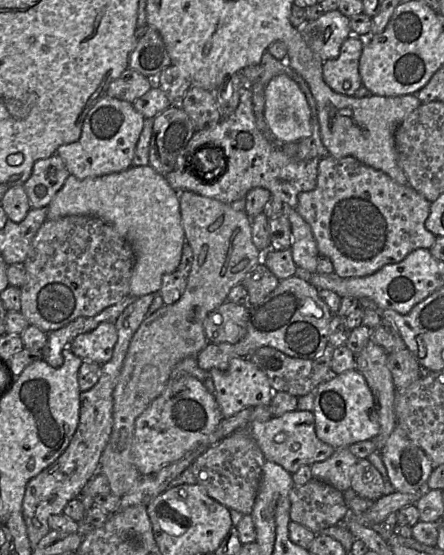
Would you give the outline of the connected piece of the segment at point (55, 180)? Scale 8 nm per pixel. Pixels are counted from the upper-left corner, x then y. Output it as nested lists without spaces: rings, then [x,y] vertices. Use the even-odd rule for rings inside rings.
[[[57,154],[36,161],[23,184],[31,208],[48,207],[69,175],[64,161]]]

